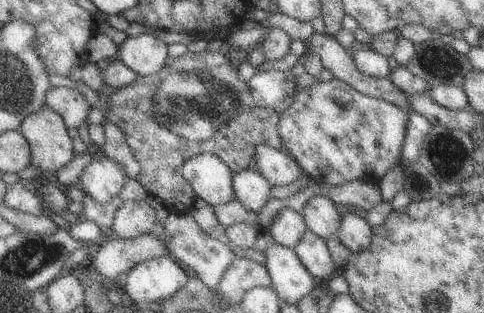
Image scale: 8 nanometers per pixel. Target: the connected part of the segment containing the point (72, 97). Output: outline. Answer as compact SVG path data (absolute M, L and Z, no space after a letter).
M51 86L45 95L44 107L53 109L64 120L67 128L85 125L92 106L78 89L66 86Z

